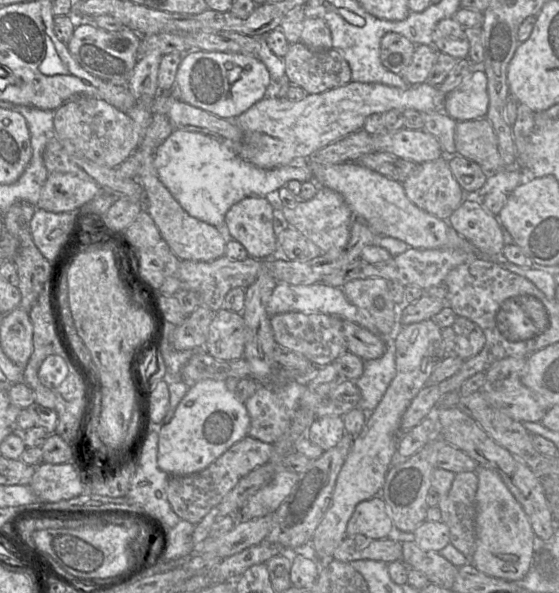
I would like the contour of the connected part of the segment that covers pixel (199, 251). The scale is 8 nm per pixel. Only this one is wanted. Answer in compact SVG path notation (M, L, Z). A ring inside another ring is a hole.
M153 156L147 158L140 167L138 180L144 190L144 209L178 259L208 262L225 254L226 243L232 238L224 223L222 227L215 227L190 216L160 181Z

